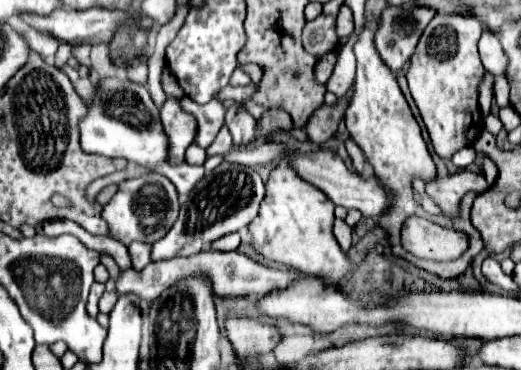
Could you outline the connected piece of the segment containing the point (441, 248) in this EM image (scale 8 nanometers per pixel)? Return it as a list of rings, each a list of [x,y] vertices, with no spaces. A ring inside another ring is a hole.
[[[412,216],[402,230],[402,246],[420,258],[452,260],[468,248],[468,238],[466,234],[452,232],[452,228]]]

